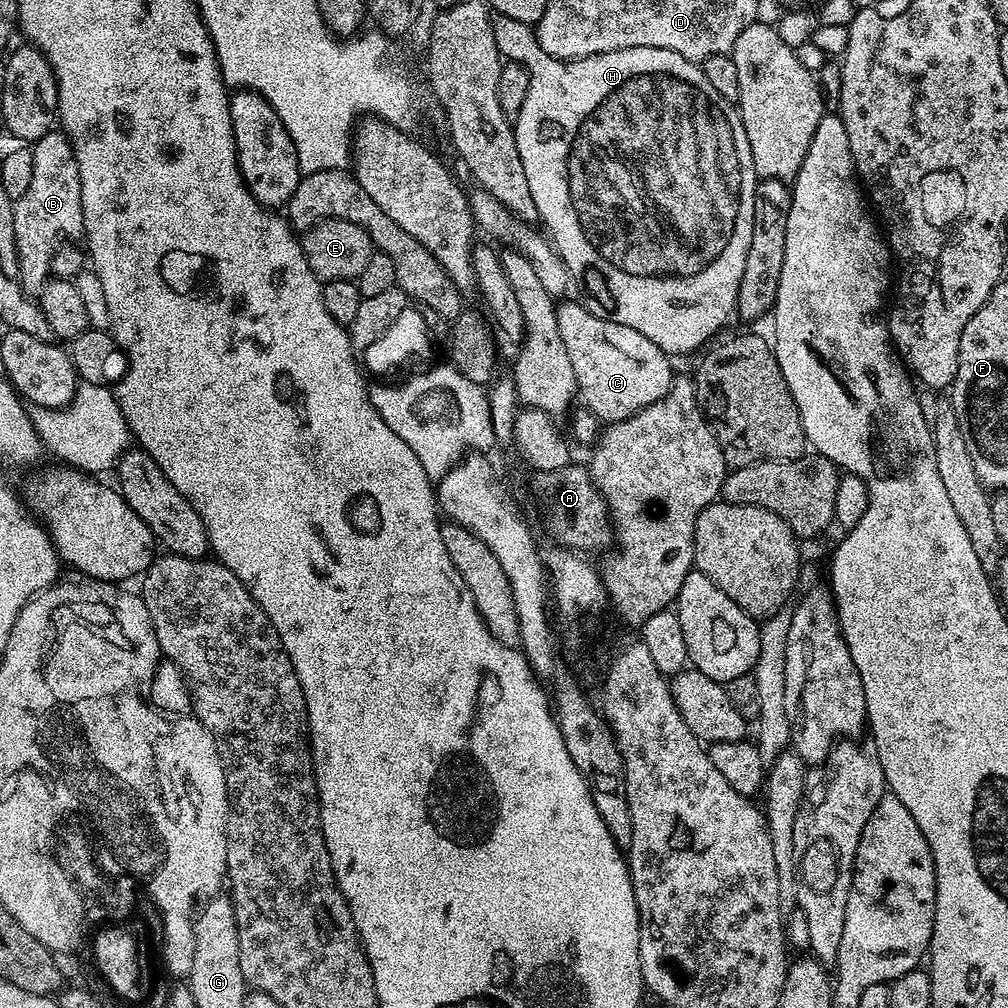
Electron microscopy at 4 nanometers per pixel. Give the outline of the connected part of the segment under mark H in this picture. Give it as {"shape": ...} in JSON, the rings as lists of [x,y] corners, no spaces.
{"shape":[[[529,42],[524,48],[524,53],[518,56],[518,60],[530,74],[530,90],[526,90],[526,102],[522,102],[522,110],[514,122],[518,154],[522,158],[522,167],[526,169],[526,182],[530,182],[530,195],[534,197],[534,206],[538,206],[539,223],[548,239],[552,241],[552,245],[556,247],[556,253],[562,258],[575,287],[576,284],[580,287],[581,294],[579,293],[579,295],[582,297],[584,307],[590,310],[590,314],[594,314],[598,318],[618,322],[622,326],[630,326],[630,330],[638,330],[638,334],[646,334],[646,338],[650,338],[650,342],[654,342],[654,346],[658,346],[668,353],[669,357],[684,358],[690,354],[687,352],[692,352],[695,348],[703,349],[709,343],[707,340],[727,322],[728,315],[738,308],[742,291],[742,269],[746,267],[746,250],[750,250],[750,230],[754,230],[754,190],[758,183],[758,177],[754,170],[754,158],[750,154],[750,142],[746,138],[746,130],[742,126],[739,107],[733,101],[722,98],[722,94],[718,94],[718,90],[714,90],[714,86],[710,86],[710,78],[706,78],[703,67],[699,63],[682,58],[682,54],[674,54],[674,50],[638,46],[637,48],[594,54],[581,60],[559,60],[546,54],[546,50],[542,50],[540,44]]]}

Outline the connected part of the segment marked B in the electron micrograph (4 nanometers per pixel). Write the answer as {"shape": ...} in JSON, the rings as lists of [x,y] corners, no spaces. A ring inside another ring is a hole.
{"shape":[[[60,130],[50,131],[35,141],[31,149],[34,174],[26,194],[13,203],[12,213],[18,250],[18,274],[25,293],[36,298],[50,278],[50,258],[54,258],[54,250],[65,238],[76,238],[83,233],[84,219],[78,162],[67,136]]]}

